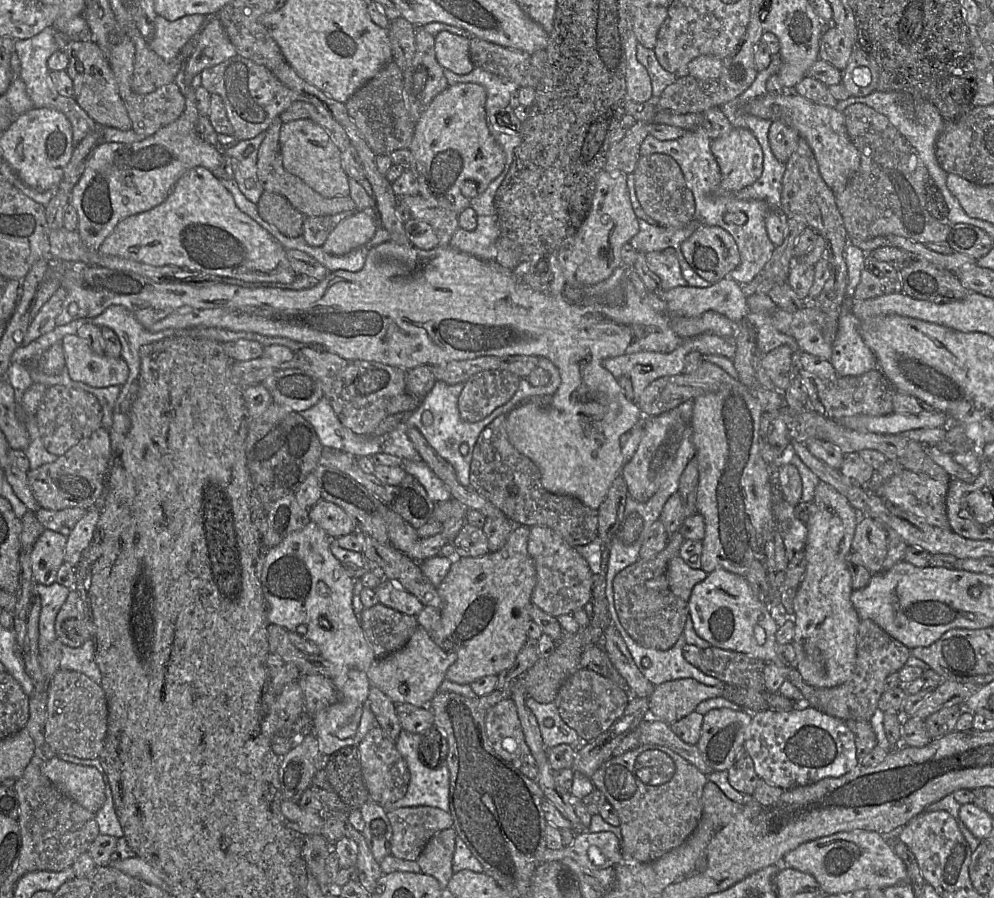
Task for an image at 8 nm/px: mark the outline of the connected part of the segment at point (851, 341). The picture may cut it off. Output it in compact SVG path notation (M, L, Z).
M852 297L845 298L832 345L830 362L840 377L859 376L879 368L874 353L860 335L860 321L851 311L853 303Z

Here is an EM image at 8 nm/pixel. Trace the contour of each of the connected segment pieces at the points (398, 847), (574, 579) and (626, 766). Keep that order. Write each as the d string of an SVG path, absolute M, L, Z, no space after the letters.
M413 806L387 811L393 836L391 855L417 861L430 839L445 829L453 828L450 813L430 806Z
M532 526L528 553L534 562L537 574L537 582L531 595L532 604L557 618L573 614L591 601L593 573L588 562L559 534L545 526Z
M639 745L620 756L612 756L590 778L616 810L622 834L621 852L624 861L651 862L680 846L695 830L702 815L703 789L707 775L667 747Z

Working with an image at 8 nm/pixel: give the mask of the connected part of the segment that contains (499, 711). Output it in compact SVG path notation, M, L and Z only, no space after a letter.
M511 698L488 710L485 728L494 751L525 776L537 781L538 766L525 741L517 707Z

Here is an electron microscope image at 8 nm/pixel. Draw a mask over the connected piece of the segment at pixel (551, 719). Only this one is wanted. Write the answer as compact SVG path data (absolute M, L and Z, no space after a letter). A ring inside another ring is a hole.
M527 697L526 705L536 717L543 743L548 749L569 744L575 750L583 742L577 732L563 721L554 702L543 704Z

